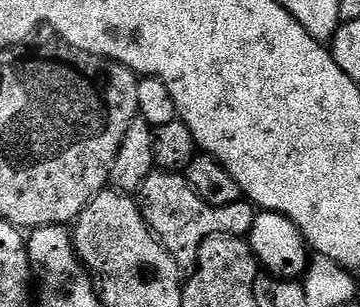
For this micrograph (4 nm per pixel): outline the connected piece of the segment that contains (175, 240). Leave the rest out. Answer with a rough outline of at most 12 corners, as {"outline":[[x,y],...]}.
{"outline":[[154,171],[140,214],[181,271],[202,243],[243,238],[257,208],[210,207],[179,173]]}

